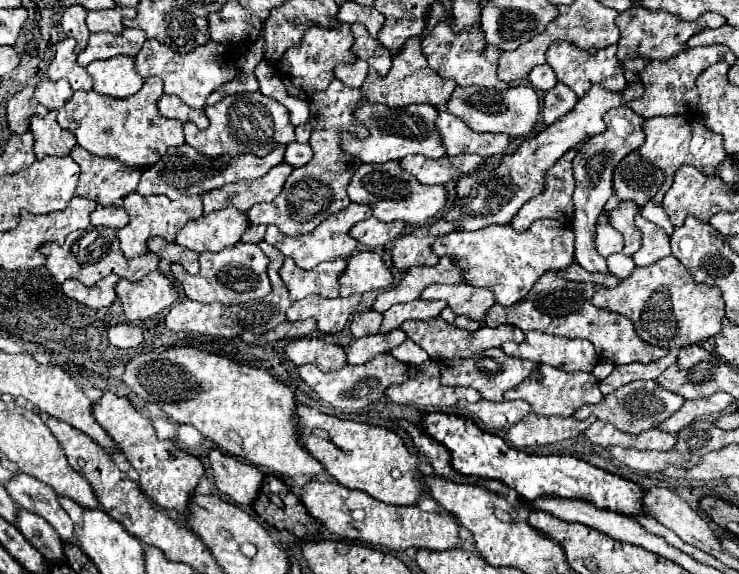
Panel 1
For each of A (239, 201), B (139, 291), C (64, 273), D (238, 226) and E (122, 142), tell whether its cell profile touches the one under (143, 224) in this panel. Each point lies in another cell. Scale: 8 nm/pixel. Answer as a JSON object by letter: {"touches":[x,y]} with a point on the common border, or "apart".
{"A":{"touches":[202,204]},"B":"apart","C":{"touches":[122,251]},"D":{"touches":[185,225]},"E":"apart"}

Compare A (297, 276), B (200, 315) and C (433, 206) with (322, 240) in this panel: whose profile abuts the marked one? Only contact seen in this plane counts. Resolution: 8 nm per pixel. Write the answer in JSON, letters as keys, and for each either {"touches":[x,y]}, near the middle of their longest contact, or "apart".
{"A":{"touches":[316,265]},"B":{"touches":[275,247]},"C":{"touches":[364,204]}}

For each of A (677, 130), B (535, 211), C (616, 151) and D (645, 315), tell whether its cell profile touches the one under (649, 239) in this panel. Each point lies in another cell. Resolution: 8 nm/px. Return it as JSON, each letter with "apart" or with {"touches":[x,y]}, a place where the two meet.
{"A":{"touches":[654,223]},"B":"apart","C":"apart","D":{"touches":[653,262]}}

